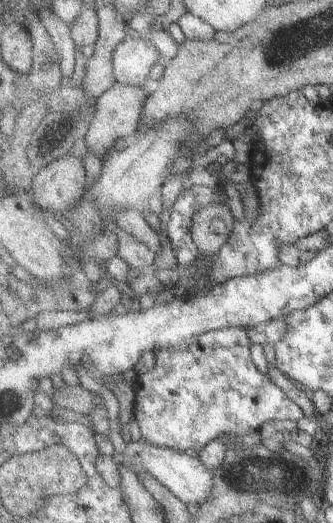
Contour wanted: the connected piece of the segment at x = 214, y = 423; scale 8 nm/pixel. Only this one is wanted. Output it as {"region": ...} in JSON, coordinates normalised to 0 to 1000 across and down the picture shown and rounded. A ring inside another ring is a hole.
{"region":[[[670,627],[661,631],[640,631],[622,635],[616,641],[604,642],[604,648],[571,660],[568,663],[550,667],[502,665],[492,669],[465,671],[468,692],[462,704],[447,707],[432,715],[414,717],[414,727],[420,728],[411,736],[408,750],[408,774],[405,774],[405,797],[420,805],[420,816],[426,830],[441,837],[456,849],[474,853],[508,853],[511,857],[526,857],[541,864],[568,862],[568,859],[583,859],[601,864],[619,851],[640,845],[652,836],[676,834],[682,828],[706,824],[715,834],[727,830],[757,830],[760,826],[778,826],[784,816],[802,809],[802,805],[856,803],[874,801],[901,807],[916,797],[916,786],[814,725],[811,719],[784,713],[784,706],[766,698],[760,683],[754,683],[754,644],[748,644],[748,629],[754,627]]]}

